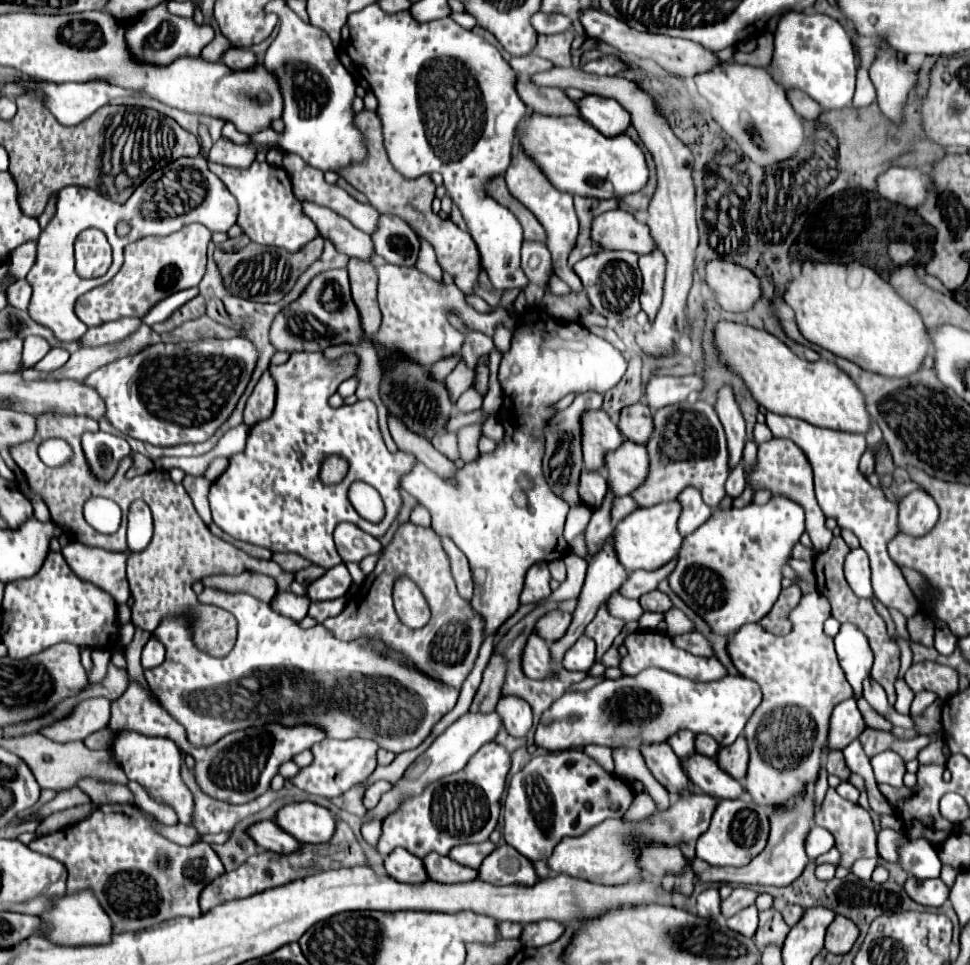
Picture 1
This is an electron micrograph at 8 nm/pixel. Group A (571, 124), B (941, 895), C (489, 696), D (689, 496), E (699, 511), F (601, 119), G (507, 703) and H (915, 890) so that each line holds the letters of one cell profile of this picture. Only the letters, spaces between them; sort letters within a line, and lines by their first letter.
A
B H
C
D E
F
G

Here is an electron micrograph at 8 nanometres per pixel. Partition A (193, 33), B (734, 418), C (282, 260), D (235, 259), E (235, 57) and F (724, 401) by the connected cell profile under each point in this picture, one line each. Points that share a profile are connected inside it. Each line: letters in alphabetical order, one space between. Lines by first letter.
A
B F
C D
E

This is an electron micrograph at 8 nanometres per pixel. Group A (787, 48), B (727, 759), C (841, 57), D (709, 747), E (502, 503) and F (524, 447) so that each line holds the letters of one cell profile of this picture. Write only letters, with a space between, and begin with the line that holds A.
A C
B
D
E F

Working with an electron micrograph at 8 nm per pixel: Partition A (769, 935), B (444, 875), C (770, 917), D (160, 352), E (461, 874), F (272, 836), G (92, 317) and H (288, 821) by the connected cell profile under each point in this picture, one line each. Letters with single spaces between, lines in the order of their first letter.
A C
B E
D
F
G
H

